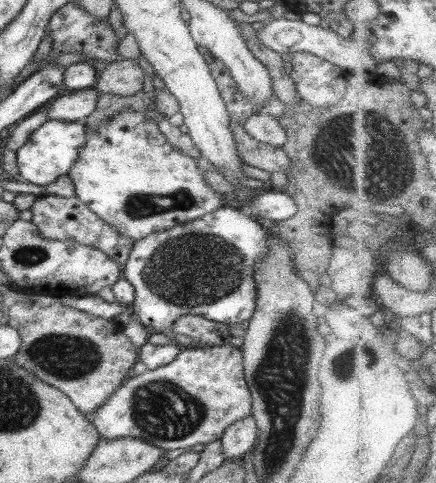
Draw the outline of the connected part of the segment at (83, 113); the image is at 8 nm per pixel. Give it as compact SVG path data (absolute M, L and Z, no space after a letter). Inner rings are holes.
M95 87L56 97L46 113L58 121L85 121L96 109L99 92Z

